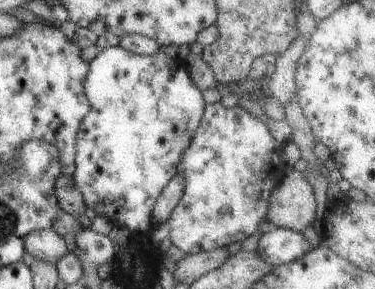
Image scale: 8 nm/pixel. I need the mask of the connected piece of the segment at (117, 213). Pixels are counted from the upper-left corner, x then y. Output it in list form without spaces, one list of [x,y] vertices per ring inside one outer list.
[[[119,46],[106,47],[89,62],[89,71],[84,81],[84,92],[91,107],[81,121],[79,135],[77,135],[75,171],[73,179],[77,192],[81,192],[86,207],[91,208],[97,215],[105,216],[114,226],[125,226],[130,231],[147,231],[152,225],[152,209],[161,193],[161,190],[169,183],[169,180],[178,172],[178,163],[183,159],[183,154],[191,143],[195,130],[199,127],[203,117],[204,107],[202,91],[194,83],[184,61],[171,58],[164,52],[157,51],[152,56],[134,54]]]

